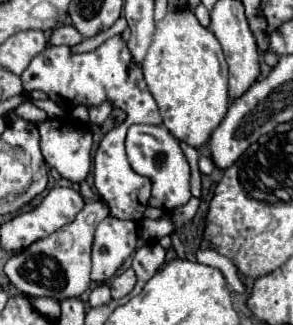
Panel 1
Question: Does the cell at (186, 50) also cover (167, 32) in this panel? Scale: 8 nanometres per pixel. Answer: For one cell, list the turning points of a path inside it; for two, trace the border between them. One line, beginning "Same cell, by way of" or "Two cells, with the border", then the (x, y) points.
Same cell, by way of (182, 52)

